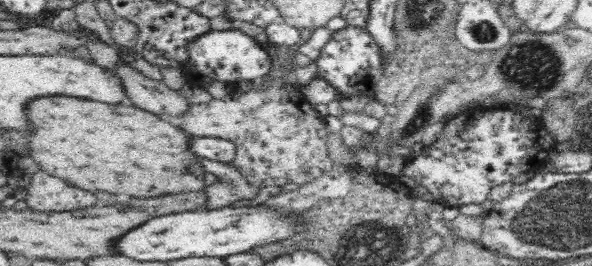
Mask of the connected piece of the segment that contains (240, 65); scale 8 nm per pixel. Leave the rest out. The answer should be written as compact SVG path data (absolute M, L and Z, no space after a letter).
M237 25L230 30L215 29L196 38L188 46L190 60L186 62L183 74L187 82L194 86L204 88L211 80L228 81L237 84L240 81L251 81L271 67L271 59L264 45L254 41L254 38L246 35Z

